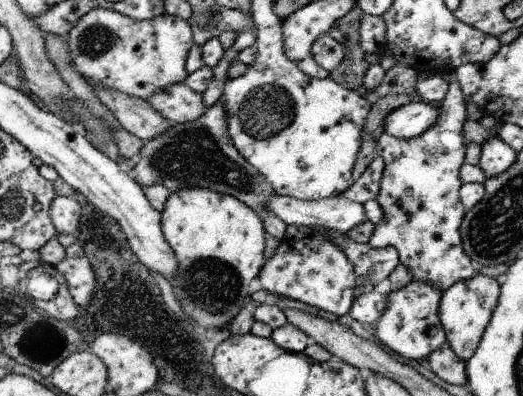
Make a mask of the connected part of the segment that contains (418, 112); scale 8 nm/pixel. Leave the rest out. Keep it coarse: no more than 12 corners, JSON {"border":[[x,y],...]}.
{"border":[[419,99],[390,112],[384,132],[400,139],[422,135],[440,117]]}

